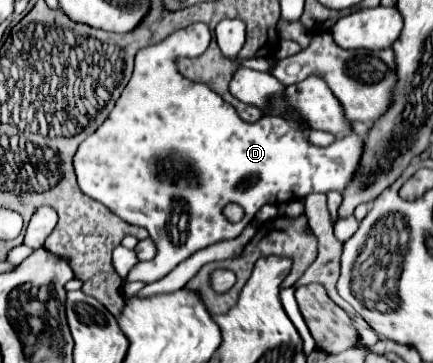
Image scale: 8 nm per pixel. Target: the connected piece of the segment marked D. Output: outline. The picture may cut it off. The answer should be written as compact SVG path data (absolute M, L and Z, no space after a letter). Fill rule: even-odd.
M198 23L172 33L170 37L166 37L166 41L158 45L142 49L136 57L132 79L124 87L112 113L78 147L74 155L74 171L82 193L100 201L122 221L144 227L156 245L156 257L146 263L136 263L126 275L126 283L158 281L198 249L238 237L242 229L254 219L256 211L266 203L278 205L290 199L306 197L310 193L342 191L346 187L346 181L350 181L354 169L358 167L358 157L362 155L362 137L348 135L346 139L336 139L328 147L314 147L306 141L302 131L290 127L288 121L282 121L278 117L262 117L256 123L244 123L236 115L234 107L222 101L210 87L184 79L176 69L176 59L204 53L208 43L210 31L206 25ZM166 157L190 163L196 171L196 183L188 185L186 177L174 181L160 179L160 159ZM228 203L236 203L244 209L244 217L238 223L230 223L224 217L222 209Z

